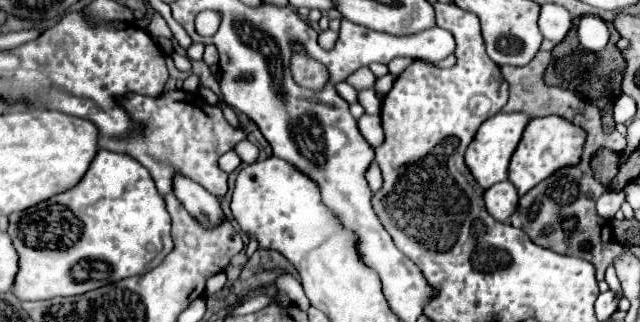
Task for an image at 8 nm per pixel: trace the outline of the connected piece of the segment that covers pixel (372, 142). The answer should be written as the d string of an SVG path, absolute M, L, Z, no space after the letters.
M381 112L379 114L363 114L357 124L361 136L367 140L371 148L377 148L383 142L383 128L381 125Z

